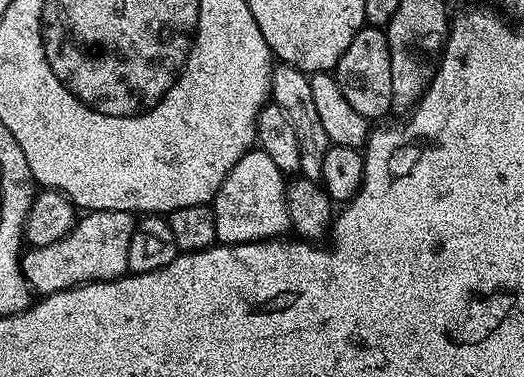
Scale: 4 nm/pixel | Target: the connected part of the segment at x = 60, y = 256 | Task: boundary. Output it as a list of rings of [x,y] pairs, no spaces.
[[[91,210],[83,213],[73,228],[52,244],[35,246],[23,253],[22,275],[35,295],[45,296],[82,286],[85,282],[107,282],[128,271],[128,247],[136,225],[129,210]]]

